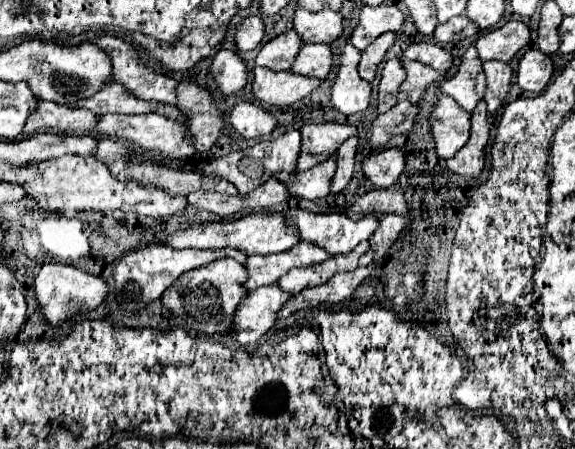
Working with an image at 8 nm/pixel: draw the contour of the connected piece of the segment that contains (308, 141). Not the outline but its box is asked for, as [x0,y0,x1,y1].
[295,123,357,173]

